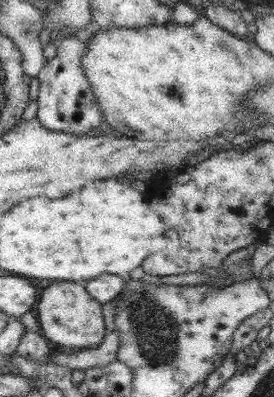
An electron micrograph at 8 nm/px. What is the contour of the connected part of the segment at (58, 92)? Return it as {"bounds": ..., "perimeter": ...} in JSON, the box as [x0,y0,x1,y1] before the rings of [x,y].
{"bounds":[36,34,103,136],"perimeter":[[[61,34],[56,44],[59,44],[59,47],[55,57],[46,62],[36,76],[39,81],[36,119],[46,129],[85,136],[89,134],[91,128],[103,122],[99,105],[83,71],[82,56],[86,51],[86,43],[78,37]]]}

